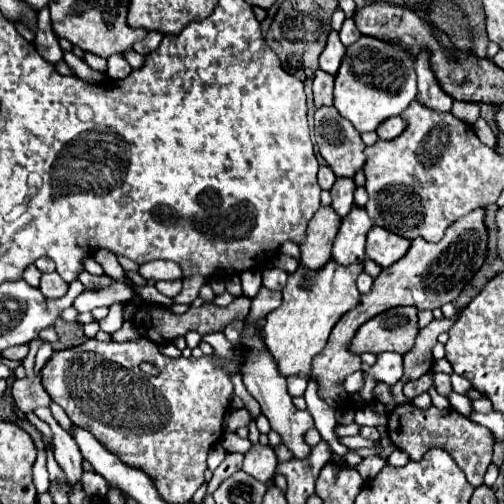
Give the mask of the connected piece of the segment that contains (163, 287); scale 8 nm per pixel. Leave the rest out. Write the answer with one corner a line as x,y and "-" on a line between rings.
174,280
174,282
156,282
156,288
158,288
160,294
174,298
174,296
180,294
180,290
182,290
182,282
180,282
180,280

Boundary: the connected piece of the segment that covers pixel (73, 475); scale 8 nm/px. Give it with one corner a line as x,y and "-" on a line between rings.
36,408
34,414
50,426
56,462
60,464
60,468
64,470
68,480
78,486
80,484
80,476
82,476
84,470
82,470
82,454
80,454
80,448
78,448
76,440
68,432
64,432
60,428
60,424
54,420
50,408

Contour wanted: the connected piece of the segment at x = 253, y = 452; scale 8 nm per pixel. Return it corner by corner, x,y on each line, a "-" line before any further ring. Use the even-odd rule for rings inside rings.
254,444
246,456
244,456
244,466
242,470
250,476
254,476
260,482
268,482
274,476
274,470
278,466
276,454
270,446
262,446
262,444

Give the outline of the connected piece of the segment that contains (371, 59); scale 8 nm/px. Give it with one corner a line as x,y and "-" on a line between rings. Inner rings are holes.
362,36
346,50
334,82
334,106
358,132
374,132
384,120
402,114
416,98
414,60
402,48

